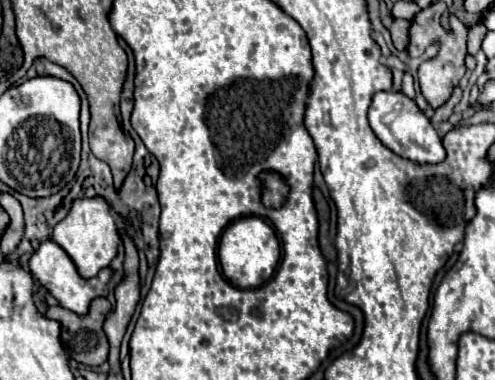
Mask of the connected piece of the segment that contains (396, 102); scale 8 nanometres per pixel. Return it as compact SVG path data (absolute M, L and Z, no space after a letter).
M382 91L376 93L368 111L368 121L372 131L376 133L376 137L382 141L382 145L386 145L392 153L408 159L408 161L416 161L420 165L424 163L440 163L446 157L446 151L442 147L442 139L436 133L436 129L432 127L432 123L428 121L428 117L424 113L420 113L420 109L416 107L416 103L412 99L408 99L404 93L396 93L396 91Z

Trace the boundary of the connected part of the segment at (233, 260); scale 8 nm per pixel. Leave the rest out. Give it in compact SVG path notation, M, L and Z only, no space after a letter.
M242 217L232 222L224 231L218 247L218 259L224 275L230 283L242 289L252 289L264 285L276 271L280 261L280 241L274 229L260 217Z

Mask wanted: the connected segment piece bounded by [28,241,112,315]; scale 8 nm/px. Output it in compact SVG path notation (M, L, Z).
M42 241L40 247L32 253L30 261L28 261L28 269L32 273L32 277L36 277L42 287L48 289L48 293L64 307L64 309L70 309L78 315L84 315L88 313L88 305L92 299L96 297L106 297L108 295L108 281L110 281L110 275L112 271L110 269L102 269L96 277L92 279L82 279L72 263L72 259L68 257L68 253L56 245L54 241Z

